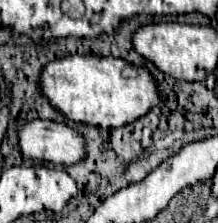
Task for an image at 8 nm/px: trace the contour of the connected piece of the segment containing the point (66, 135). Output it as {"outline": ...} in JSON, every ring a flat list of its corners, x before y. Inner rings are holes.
{"outline":[[34,119,20,129,18,149,28,159,74,165,86,155,84,137,66,123]]}

